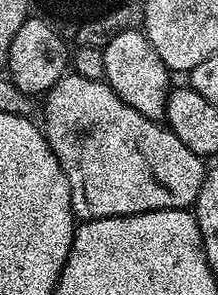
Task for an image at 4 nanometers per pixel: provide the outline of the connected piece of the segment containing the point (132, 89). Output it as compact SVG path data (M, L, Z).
M130 29L105 45L102 49L104 59L105 82L110 86L128 107L136 107L140 115L148 119L158 121L166 116L166 100L172 88L171 70L166 68L164 59L156 55L156 47L146 38L145 32L138 29Z

